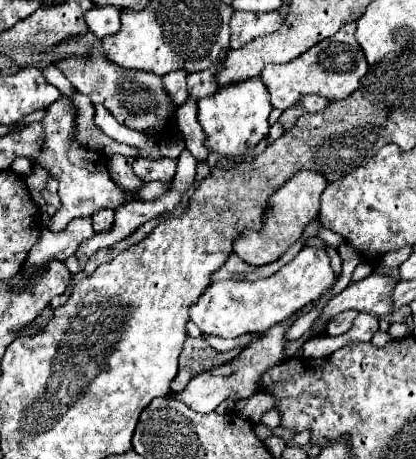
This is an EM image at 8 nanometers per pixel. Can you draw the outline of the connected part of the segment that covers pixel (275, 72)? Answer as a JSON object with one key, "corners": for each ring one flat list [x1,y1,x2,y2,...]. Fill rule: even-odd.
{"corners":[[350,23,350,25,344,25,336,35,310,47,306,53,302,53,294,61,282,63,282,65,276,65,276,63,266,65,262,71,262,81,266,83,270,91,272,107,284,111,292,103,296,103,302,95,308,95,308,93,322,95,330,101,344,99,354,89,358,89,360,77,366,71,368,71,368,63,364,59,362,49,358,47,354,39,354,23]]}

